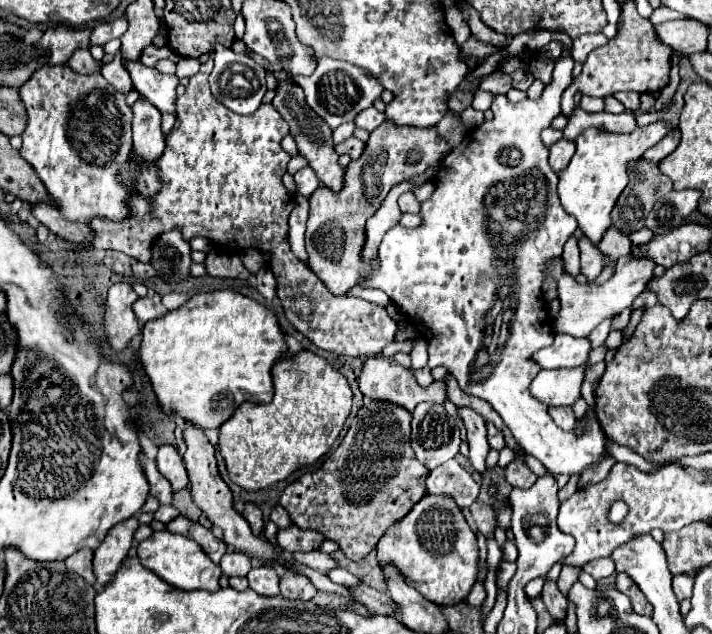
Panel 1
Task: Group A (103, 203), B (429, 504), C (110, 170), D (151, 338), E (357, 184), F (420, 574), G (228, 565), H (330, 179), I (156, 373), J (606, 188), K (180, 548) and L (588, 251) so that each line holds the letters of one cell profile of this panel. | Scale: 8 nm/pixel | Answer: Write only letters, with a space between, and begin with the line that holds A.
A C
B F
D I
E
G
H
J
K
L

